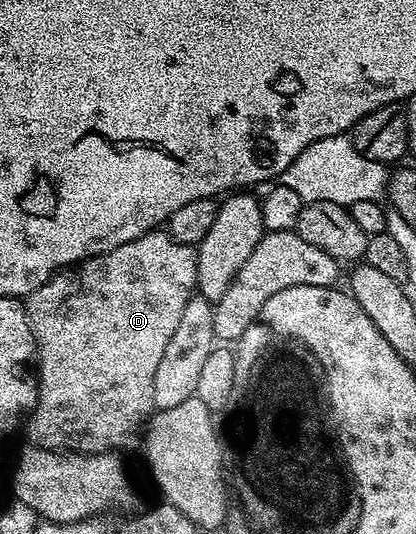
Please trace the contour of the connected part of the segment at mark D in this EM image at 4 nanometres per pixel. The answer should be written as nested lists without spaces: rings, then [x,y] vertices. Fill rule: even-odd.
[[[152,231],[133,239],[129,243],[121,243],[108,253],[96,257],[89,257],[66,269],[61,269],[41,287],[37,287],[25,298],[27,318],[35,336],[35,351],[37,354],[37,384],[39,397],[30,414],[27,425],[26,440],[32,445],[39,445],[42,449],[63,450],[72,454],[110,453],[120,451],[131,440],[140,436],[152,416],[155,404],[153,403],[153,375],[157,375],[157,366],[161,363],[161,355],[165,355],[165,347],[169,343],[173,331],[177,331],[177,322],[185,311],[185,303],[197,289],[197,252],[192,246],[177,243],[171,234],[166,231]]]

